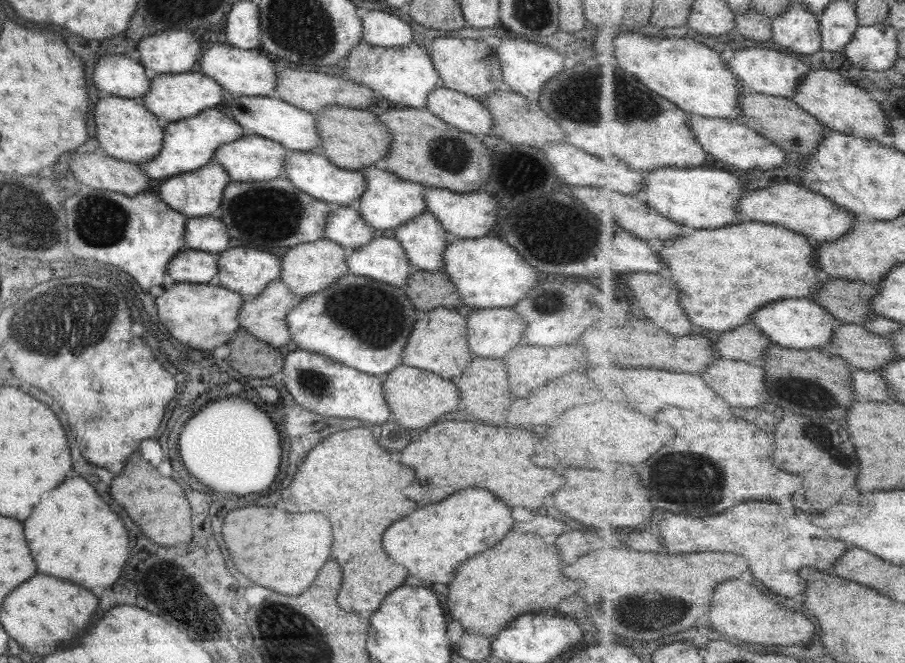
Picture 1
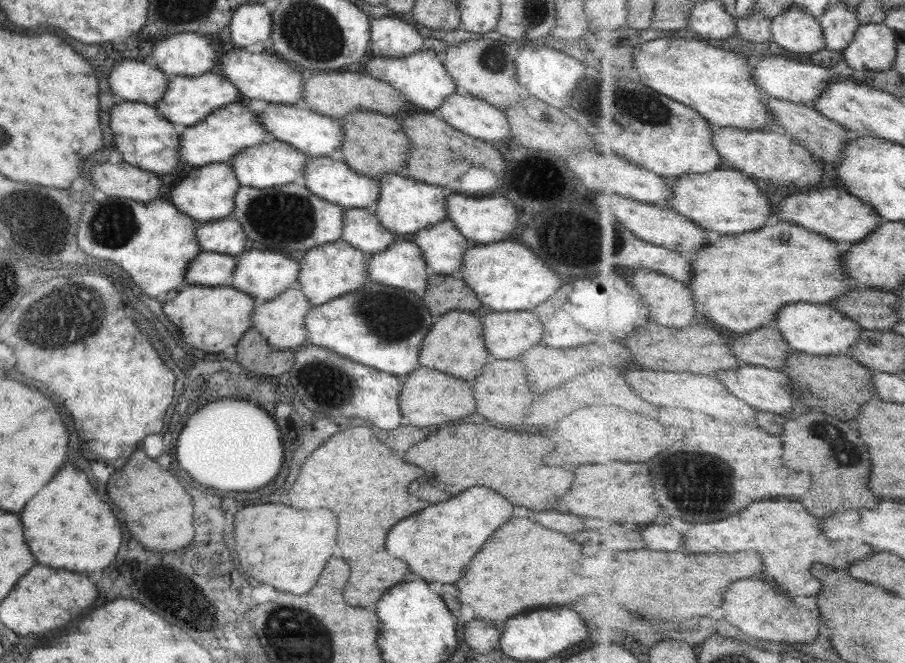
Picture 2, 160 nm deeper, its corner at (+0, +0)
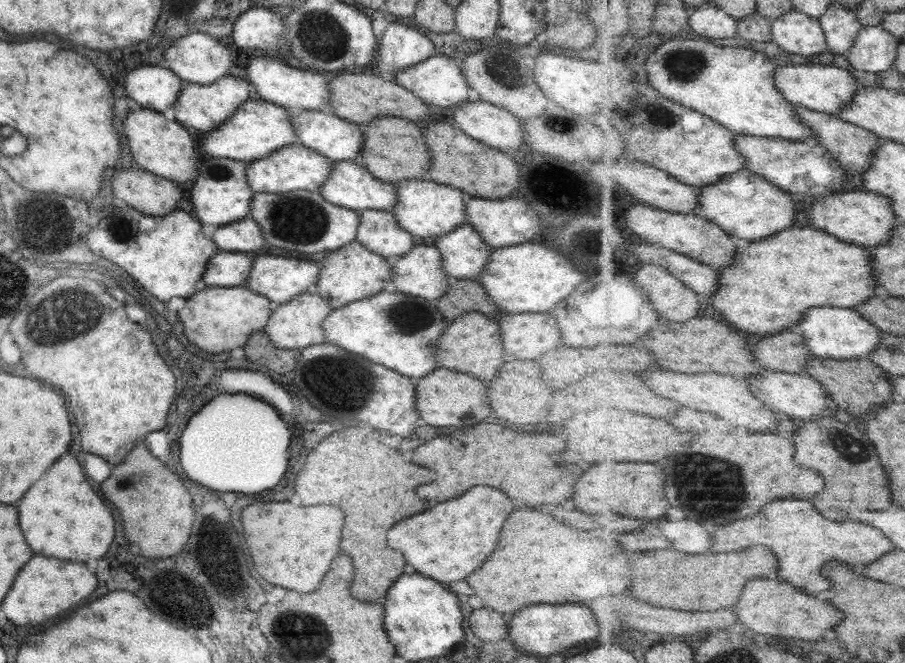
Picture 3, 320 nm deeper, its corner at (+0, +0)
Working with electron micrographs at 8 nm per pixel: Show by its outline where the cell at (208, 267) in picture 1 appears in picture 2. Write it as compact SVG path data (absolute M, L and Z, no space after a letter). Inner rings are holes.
M200 251L190 260L184 280L189 285L229 286L235 265L235 257Z

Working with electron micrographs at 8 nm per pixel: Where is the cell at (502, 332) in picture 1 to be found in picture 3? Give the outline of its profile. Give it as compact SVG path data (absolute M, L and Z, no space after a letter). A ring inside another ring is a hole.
M549 312L508 314L496 320L505 360L535 360L561 342L558 324Z

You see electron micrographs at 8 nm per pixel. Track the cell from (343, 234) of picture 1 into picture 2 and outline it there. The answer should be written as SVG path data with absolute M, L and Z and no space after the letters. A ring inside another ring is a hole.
M345 209L341 239L349 246L371 255L389 248L393 238L393 233L381 226L371 209Z

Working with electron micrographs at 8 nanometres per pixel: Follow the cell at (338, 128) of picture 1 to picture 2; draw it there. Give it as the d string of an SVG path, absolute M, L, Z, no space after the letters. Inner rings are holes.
M353 111L339 119L344 136L340 152L342 161L358 175L379 178L387 173L400 173L409 157L410 140L401 132L398 121L381 113Z

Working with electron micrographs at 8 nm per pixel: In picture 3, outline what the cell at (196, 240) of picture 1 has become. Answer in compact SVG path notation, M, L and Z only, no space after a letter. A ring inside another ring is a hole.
M249 216L237 222L209 228L208 236L219 251L247 254L259 250L261 246L267 248L258 224Z

